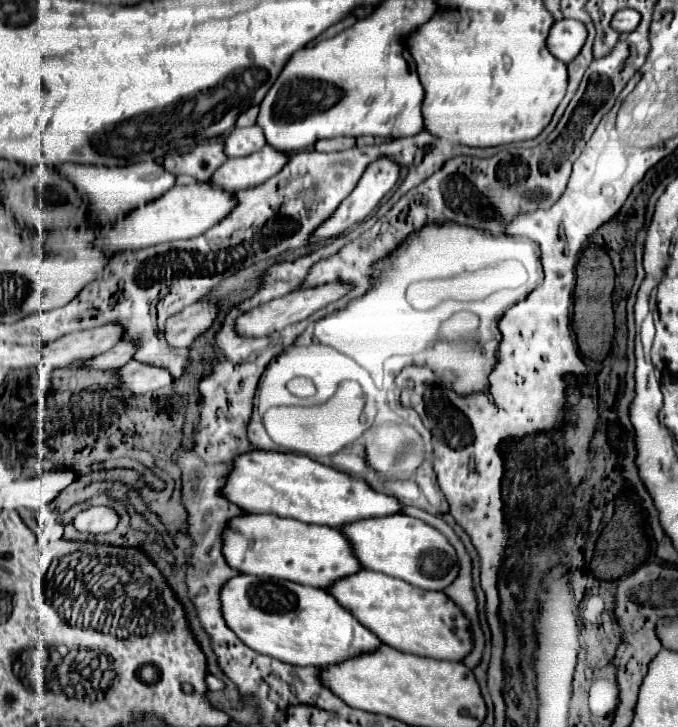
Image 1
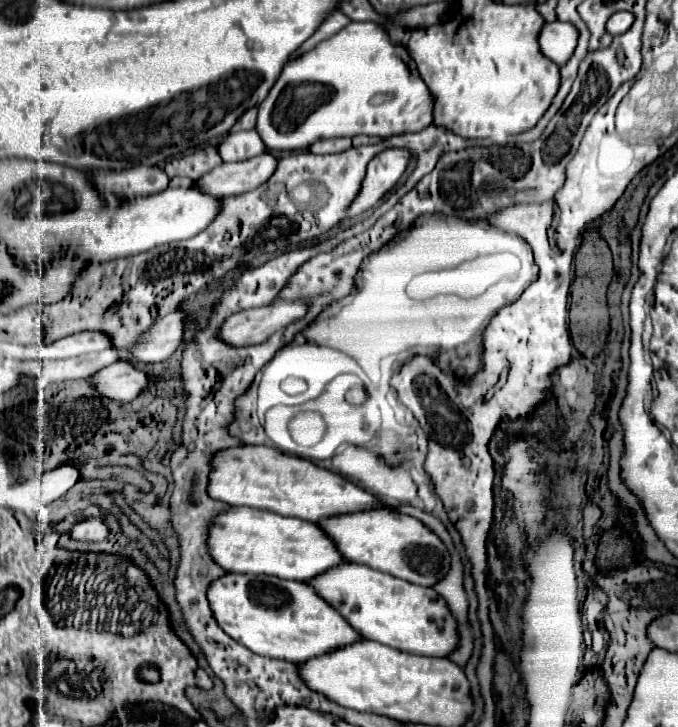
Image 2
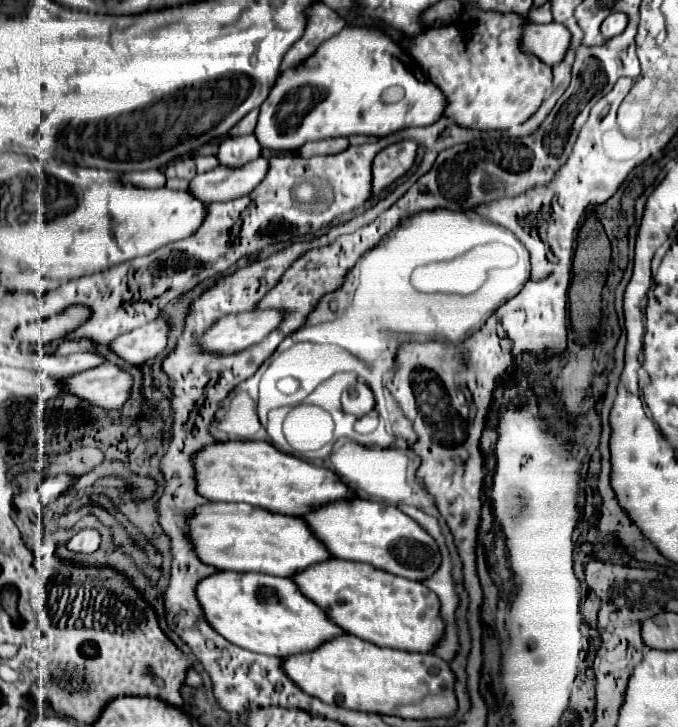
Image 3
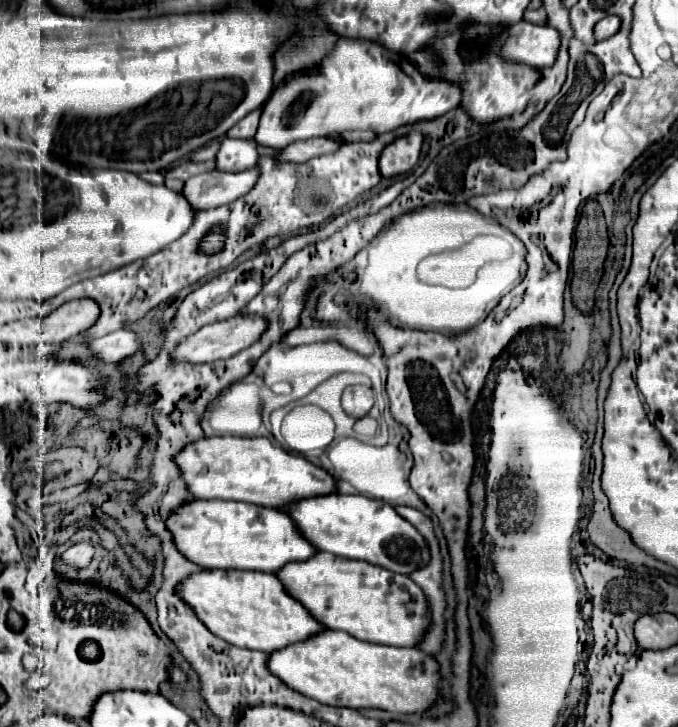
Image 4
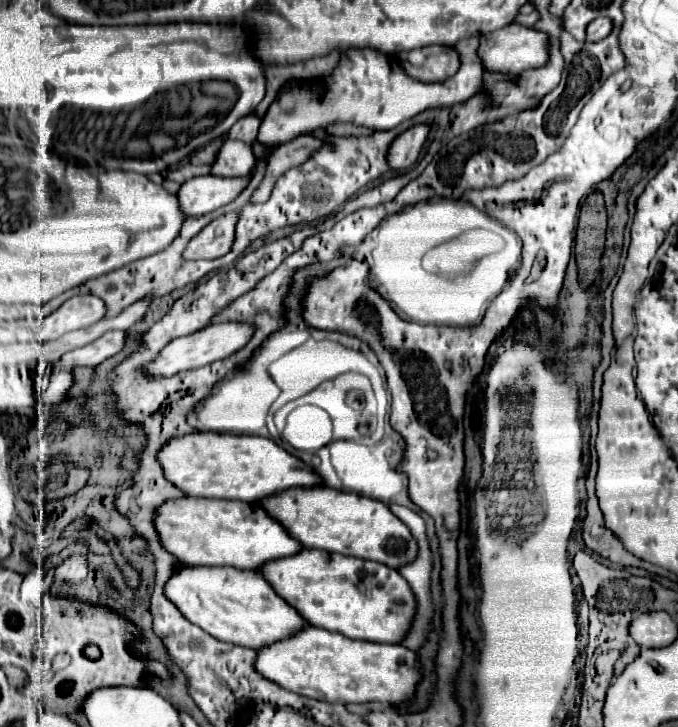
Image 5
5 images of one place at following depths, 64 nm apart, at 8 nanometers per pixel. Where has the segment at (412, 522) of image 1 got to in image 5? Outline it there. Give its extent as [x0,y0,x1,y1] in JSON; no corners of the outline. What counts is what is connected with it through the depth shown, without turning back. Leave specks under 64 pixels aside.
[262,486,418,570]

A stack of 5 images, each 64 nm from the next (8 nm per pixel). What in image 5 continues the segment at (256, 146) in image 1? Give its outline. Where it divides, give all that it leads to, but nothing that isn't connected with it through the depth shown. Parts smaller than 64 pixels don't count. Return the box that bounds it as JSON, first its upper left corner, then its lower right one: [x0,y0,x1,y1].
[212,140,256,176]

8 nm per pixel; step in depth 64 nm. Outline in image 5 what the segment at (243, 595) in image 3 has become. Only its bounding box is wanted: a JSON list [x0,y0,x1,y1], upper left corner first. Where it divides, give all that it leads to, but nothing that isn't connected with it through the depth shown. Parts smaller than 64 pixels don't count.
[166,568,308,648]

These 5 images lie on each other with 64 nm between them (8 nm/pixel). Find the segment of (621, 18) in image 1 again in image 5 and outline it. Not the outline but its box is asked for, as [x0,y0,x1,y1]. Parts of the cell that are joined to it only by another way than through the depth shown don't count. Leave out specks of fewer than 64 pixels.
[586,18,612,42]

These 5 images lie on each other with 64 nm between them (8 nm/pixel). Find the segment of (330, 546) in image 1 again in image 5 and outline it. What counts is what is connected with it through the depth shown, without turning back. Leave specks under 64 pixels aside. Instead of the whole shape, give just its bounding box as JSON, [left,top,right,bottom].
[154,496,304,570]

